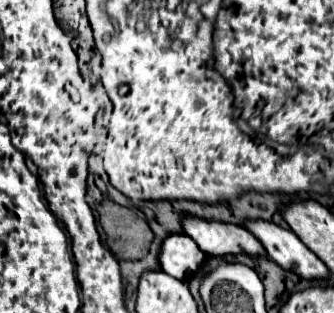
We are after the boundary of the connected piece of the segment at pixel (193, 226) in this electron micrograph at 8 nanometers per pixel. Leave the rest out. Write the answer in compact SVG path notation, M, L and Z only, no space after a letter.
M182 215L182 229L206 255L266 255L262 243L242 225L206 221L196 215Z

